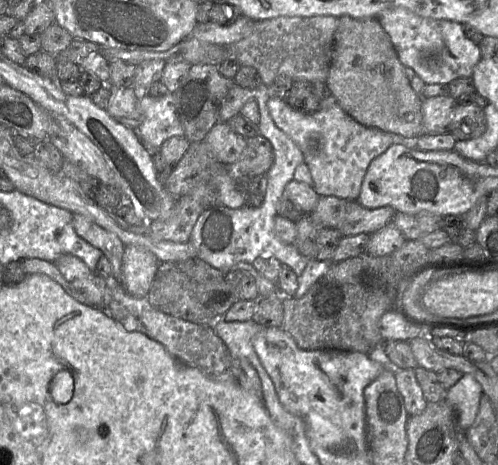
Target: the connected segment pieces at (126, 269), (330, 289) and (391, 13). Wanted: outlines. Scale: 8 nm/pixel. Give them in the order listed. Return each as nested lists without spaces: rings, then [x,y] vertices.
[[[125,246],[120,284],[135,297],[147,297],[159,261],[150,251],[138,246]]]
[[[411,240],[386,256],[371,256],[365,252],[354,258],[331,263],[327,272],[303,297],[283,297],[282,330],[303,350],[339,350],[369,354],[377,345],[384,342],[381,335],[381,318],[395,307],[399,284],[407,279],[407,286],[415,278],[428,261],[429,251],[419,240]]]
[[[405,8],[387,10],[377,20],[388,34],[401,63],[412,69],[426,85],[448,85],[455,79],[471,77],[482,58],[479,45],[467,38],[459,22],[421,17]]]

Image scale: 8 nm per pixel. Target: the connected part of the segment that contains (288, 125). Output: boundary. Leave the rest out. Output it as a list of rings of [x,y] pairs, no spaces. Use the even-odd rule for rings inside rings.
[[[270,98],[267,107],[275,125],[301,150],[313,179],[312,188],[320,197],[357,201],[370,163],[392,145],[392,133],[362,126],[337,103],[311,114],[296,112],[279,98]]]

